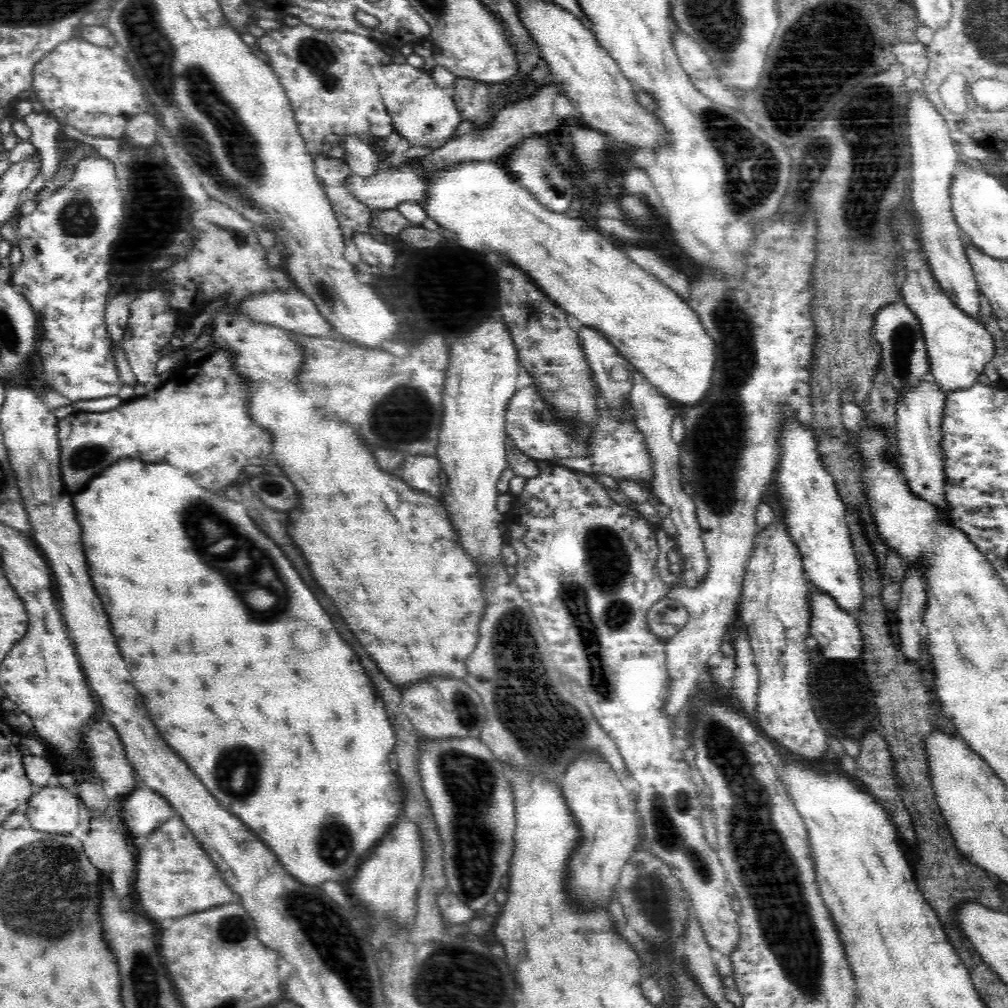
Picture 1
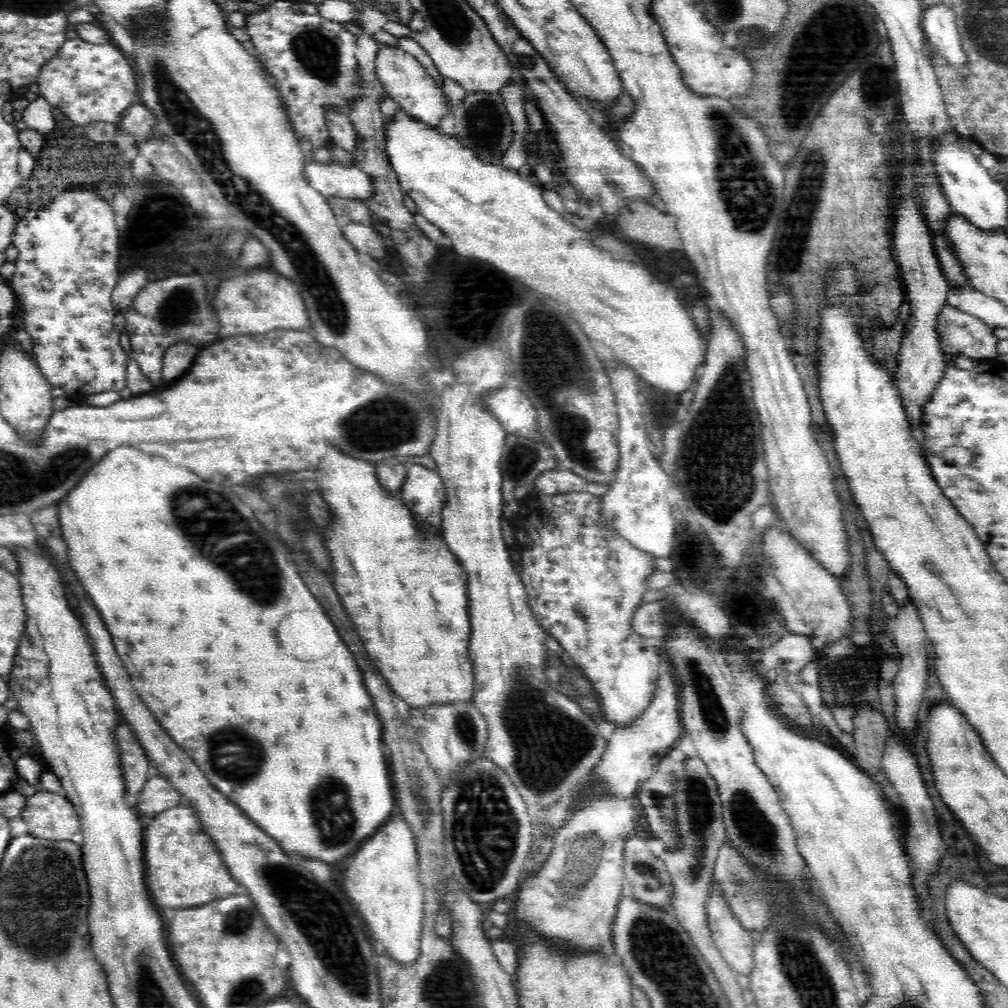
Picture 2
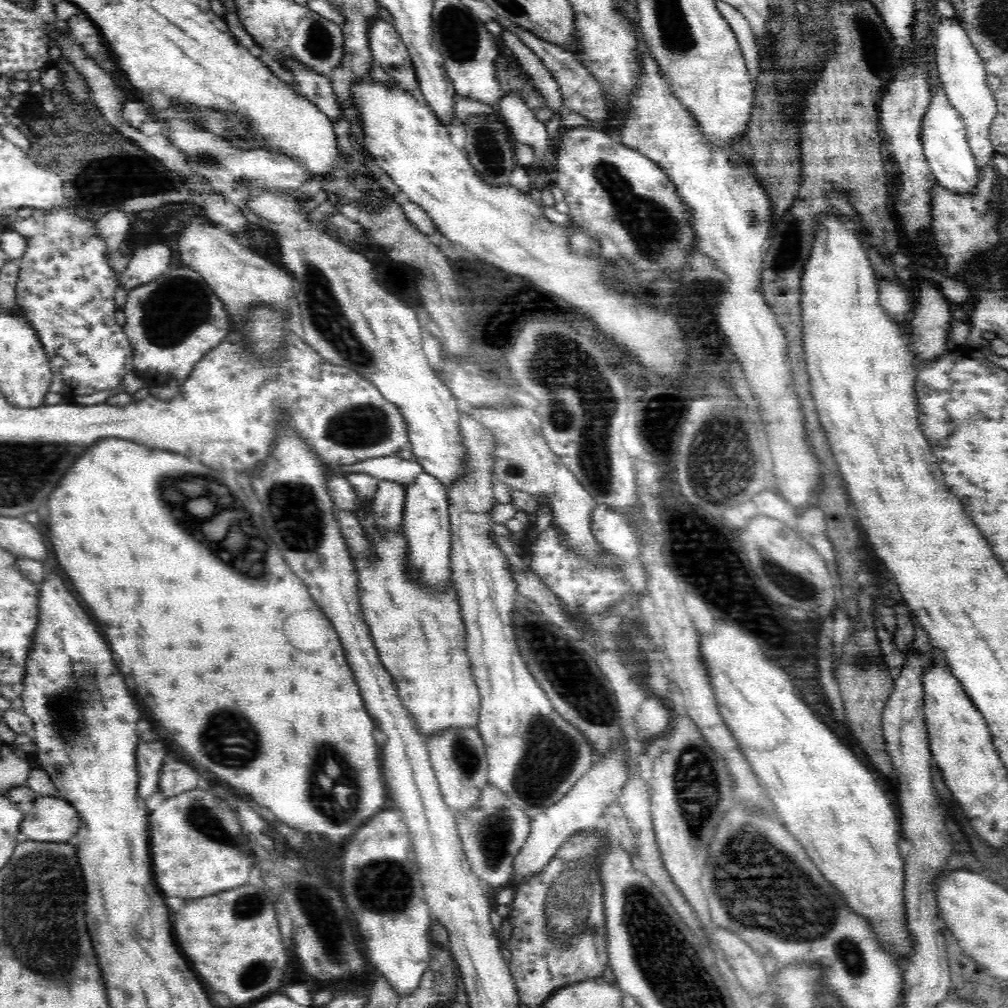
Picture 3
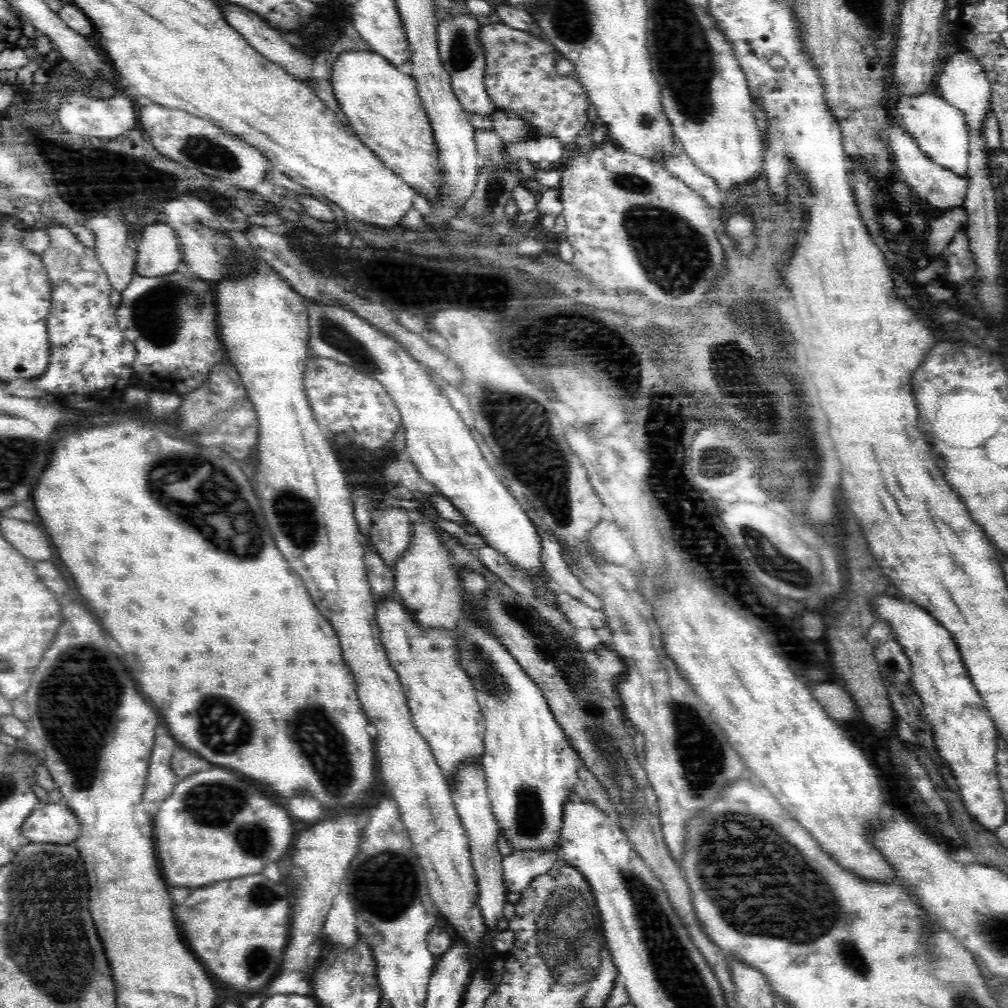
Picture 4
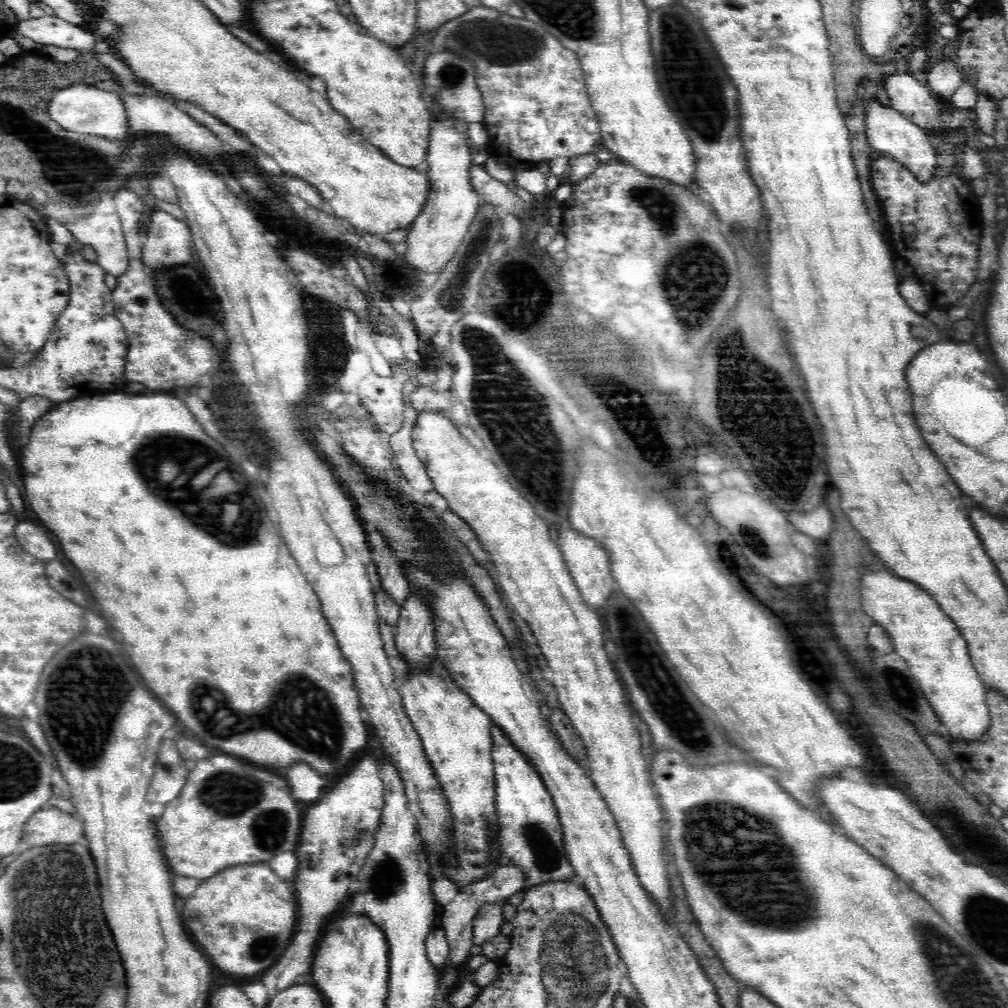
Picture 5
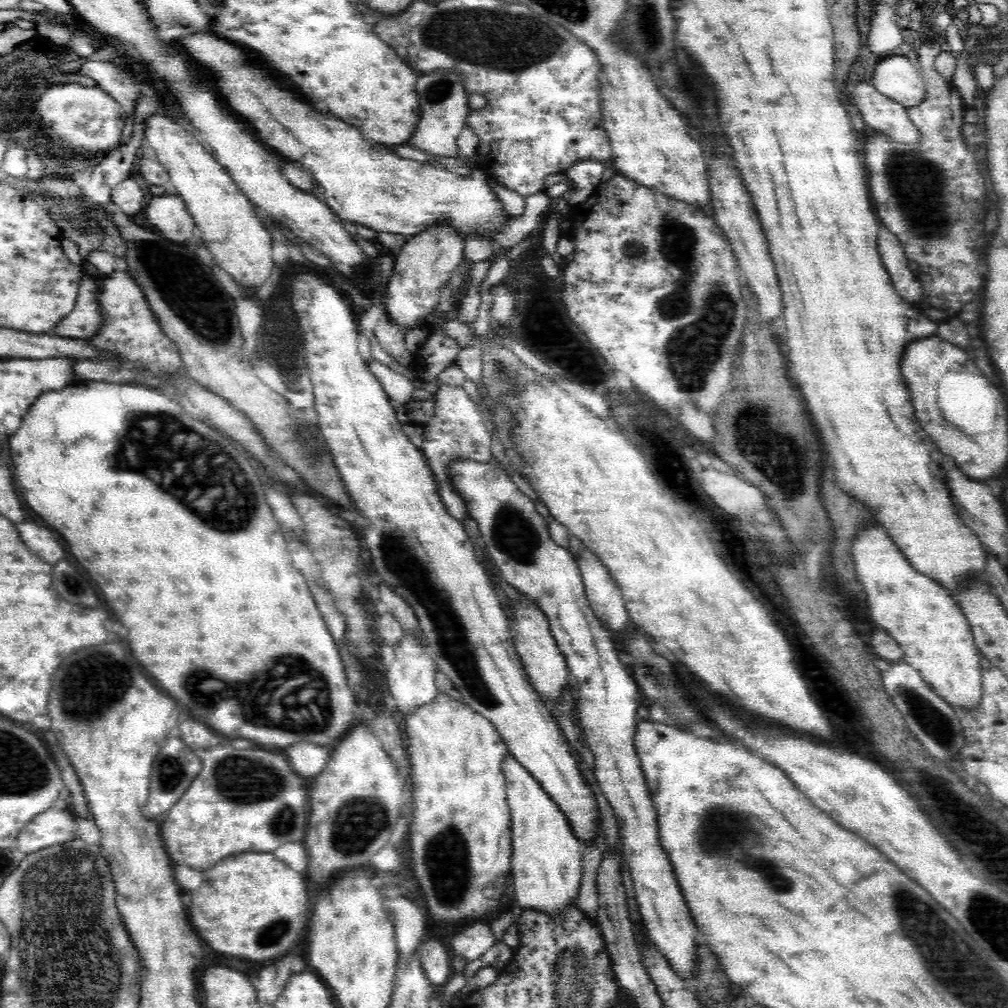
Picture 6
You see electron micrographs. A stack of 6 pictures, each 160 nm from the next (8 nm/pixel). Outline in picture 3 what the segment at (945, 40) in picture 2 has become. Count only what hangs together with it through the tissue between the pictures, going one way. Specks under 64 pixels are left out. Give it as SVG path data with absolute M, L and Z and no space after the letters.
M942 17L937 24L932 38L933 68L936 71L936 80L941 82L941 87L946 92L951 106L962 115L967 141L981 173L986 168L986 164L993 159L994 152L988 132L993 116L996 115L996 100L993 100L992 92L988 90L984 62L973 48L966 30L955 18Z

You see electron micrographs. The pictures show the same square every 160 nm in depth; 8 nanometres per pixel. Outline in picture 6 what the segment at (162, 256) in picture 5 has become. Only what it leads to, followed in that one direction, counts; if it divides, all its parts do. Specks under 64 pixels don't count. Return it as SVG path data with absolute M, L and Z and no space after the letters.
M177 194L154 195L147 204L145 213L158 232L174 244L186 244L188 238L198 240L196 223Z

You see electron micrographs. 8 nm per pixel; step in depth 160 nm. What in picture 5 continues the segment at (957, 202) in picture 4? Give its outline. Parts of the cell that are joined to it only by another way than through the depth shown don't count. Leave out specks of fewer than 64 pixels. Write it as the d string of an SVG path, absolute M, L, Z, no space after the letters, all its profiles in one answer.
M872 99L865 107L866 137L868 142L876 150L888 154L894 160L904 165L904 168L912 172L916 180L926 182L936 178L938 161L935 147L930 144L925 130L920 129L908 117L898 113L892 107L886 107L876 99Z

